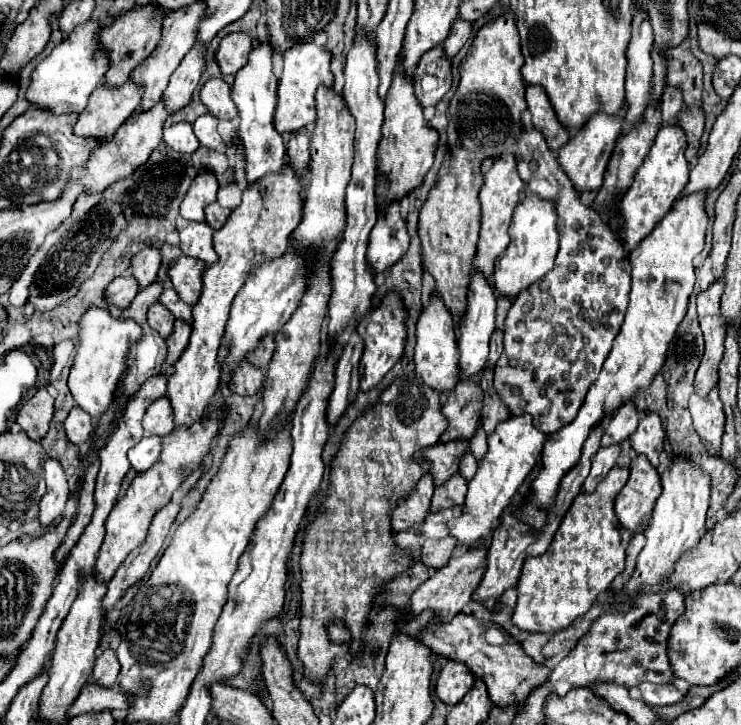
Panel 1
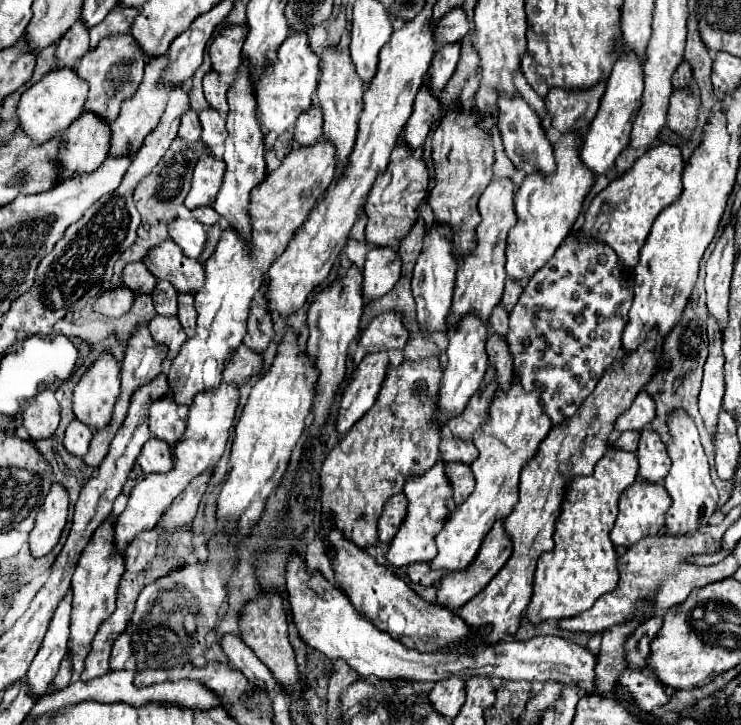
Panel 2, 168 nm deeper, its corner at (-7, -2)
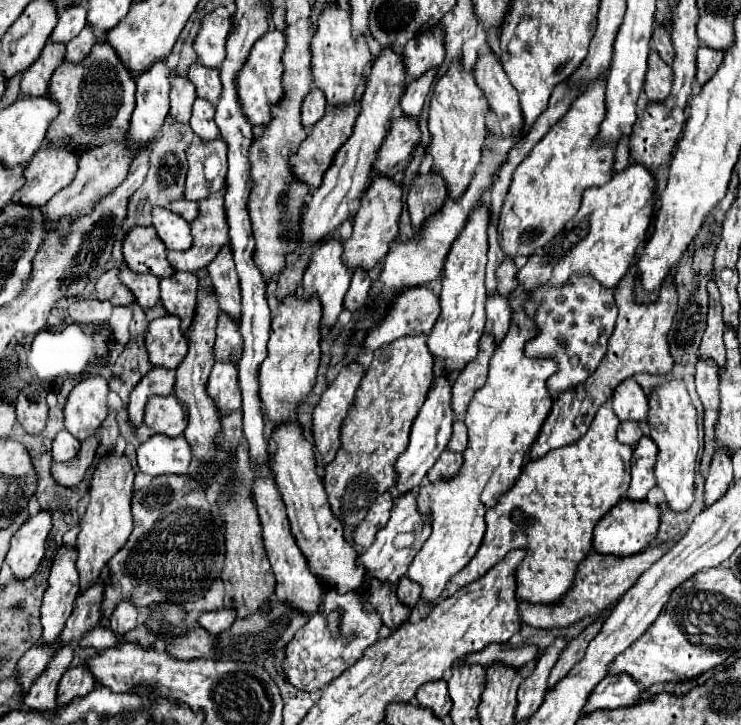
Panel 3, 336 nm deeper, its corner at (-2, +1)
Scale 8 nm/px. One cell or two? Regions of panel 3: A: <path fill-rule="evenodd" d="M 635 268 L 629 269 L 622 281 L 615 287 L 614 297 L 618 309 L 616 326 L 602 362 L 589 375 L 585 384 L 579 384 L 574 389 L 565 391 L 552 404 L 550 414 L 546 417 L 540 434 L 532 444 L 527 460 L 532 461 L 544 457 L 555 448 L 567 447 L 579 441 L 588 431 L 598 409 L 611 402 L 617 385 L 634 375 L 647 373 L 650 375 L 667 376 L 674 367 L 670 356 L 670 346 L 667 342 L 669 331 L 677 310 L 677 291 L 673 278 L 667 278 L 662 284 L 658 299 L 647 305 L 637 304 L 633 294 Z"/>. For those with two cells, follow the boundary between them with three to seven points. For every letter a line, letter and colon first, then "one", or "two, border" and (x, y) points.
A: one

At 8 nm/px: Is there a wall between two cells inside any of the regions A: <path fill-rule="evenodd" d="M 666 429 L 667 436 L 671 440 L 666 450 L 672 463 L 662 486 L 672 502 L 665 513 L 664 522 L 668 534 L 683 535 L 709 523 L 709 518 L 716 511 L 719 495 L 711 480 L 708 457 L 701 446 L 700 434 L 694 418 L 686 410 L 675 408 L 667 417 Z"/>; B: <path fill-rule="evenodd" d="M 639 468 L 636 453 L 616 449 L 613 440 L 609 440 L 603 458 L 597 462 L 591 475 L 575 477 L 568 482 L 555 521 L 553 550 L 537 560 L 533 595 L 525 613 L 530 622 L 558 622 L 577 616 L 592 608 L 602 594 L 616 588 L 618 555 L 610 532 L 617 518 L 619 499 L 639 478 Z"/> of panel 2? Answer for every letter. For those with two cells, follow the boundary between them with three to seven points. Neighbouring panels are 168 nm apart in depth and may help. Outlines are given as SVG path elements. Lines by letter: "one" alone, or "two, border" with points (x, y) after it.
A: one
B: one

